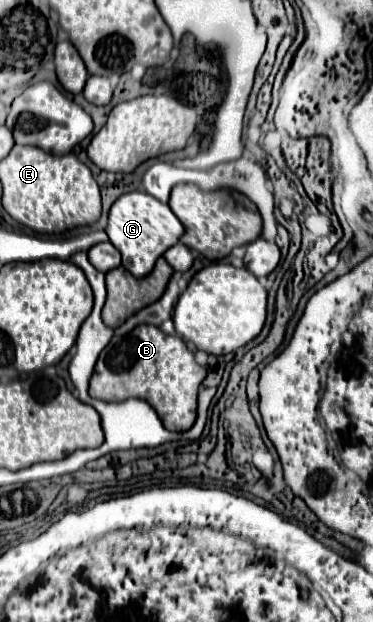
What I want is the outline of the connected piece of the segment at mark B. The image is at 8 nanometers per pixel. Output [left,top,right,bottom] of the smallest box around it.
[89,324,207,432]

